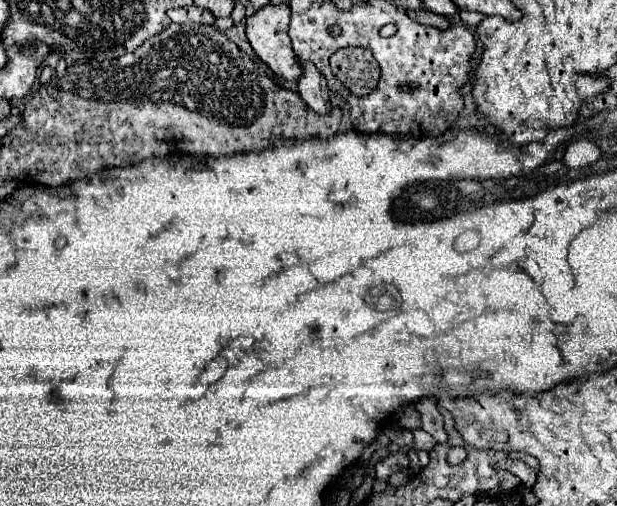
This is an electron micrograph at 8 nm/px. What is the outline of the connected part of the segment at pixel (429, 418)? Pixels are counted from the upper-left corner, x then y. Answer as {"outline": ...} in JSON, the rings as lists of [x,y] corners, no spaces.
{"outline":[[[426,399],[422,403],[414,405],[418,409],[418,413],[422,415],[422,429],[426,433],[430,433],[434,439],[446,439],[446,431],[444,431],[444,423],[442,423],[442,415],[436,409],[436,401]]]}

